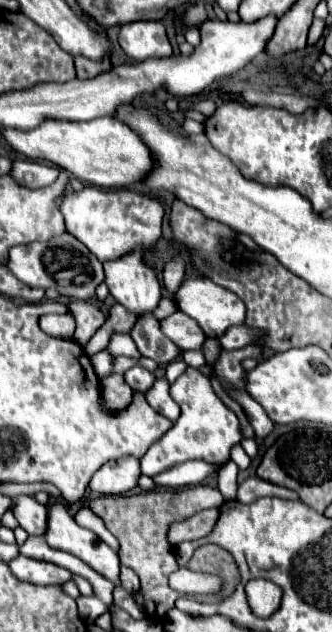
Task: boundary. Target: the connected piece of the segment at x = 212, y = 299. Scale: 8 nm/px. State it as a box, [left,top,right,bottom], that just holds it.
[175,275,245,339]

